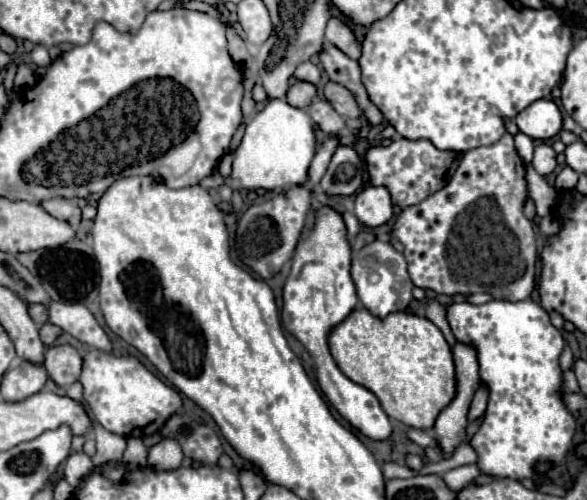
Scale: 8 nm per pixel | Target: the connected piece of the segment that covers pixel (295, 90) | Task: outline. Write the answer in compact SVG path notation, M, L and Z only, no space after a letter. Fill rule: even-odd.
M297 81L287 91L287 101L291 101L291 105L299 105L299 107L307 107L313 97L315 97L315 85L309 81Z

